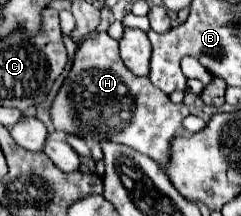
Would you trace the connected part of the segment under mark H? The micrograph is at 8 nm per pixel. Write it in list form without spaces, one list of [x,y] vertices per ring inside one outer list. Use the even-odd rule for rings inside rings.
[[[96,33],[80,43],[74,65],[50,109],[56,129],[74,133],[86,141],[116,141],[128,145],[160,165],[170,161],[172,139],[186,135],[182,127],[186,115],[188,107],[184,103],[172,103],[148,77],[136,77],[126,69],[118,53],[118,43],[108,33]]]

